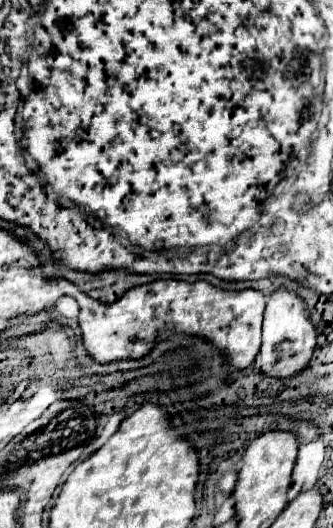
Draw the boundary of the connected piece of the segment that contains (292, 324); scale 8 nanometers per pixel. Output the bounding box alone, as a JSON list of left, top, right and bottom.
[258,289,316,379]

